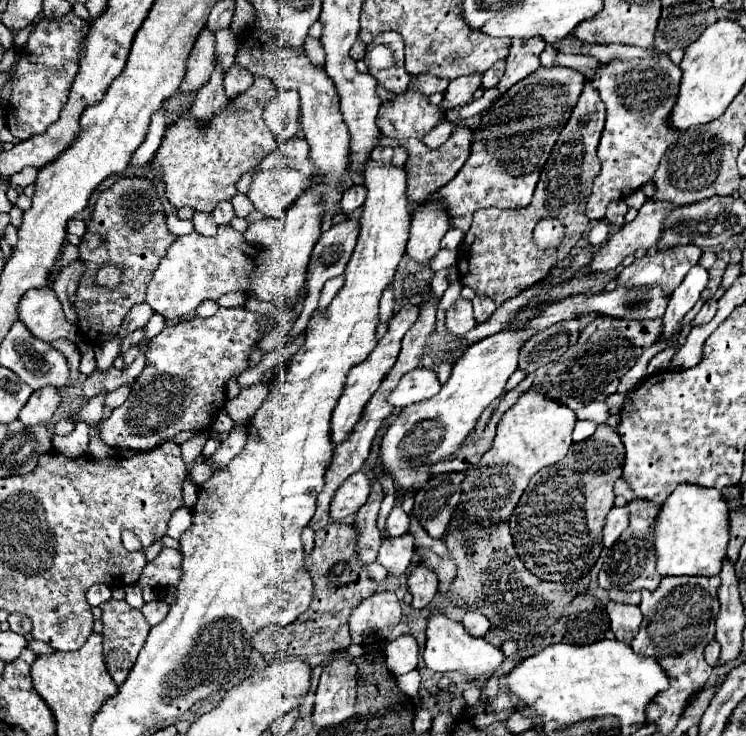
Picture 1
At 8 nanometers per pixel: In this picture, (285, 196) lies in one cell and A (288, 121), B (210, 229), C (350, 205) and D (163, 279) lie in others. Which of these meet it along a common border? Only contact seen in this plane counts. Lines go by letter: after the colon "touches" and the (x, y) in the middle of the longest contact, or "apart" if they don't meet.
A: apart
B: apart
C: apart
D: touches (300, 195)

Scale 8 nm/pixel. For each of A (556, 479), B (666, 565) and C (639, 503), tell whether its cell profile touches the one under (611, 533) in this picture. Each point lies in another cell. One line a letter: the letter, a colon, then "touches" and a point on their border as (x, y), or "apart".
A: touches (603, 526)
B: apart
C: touches (624, 529)

